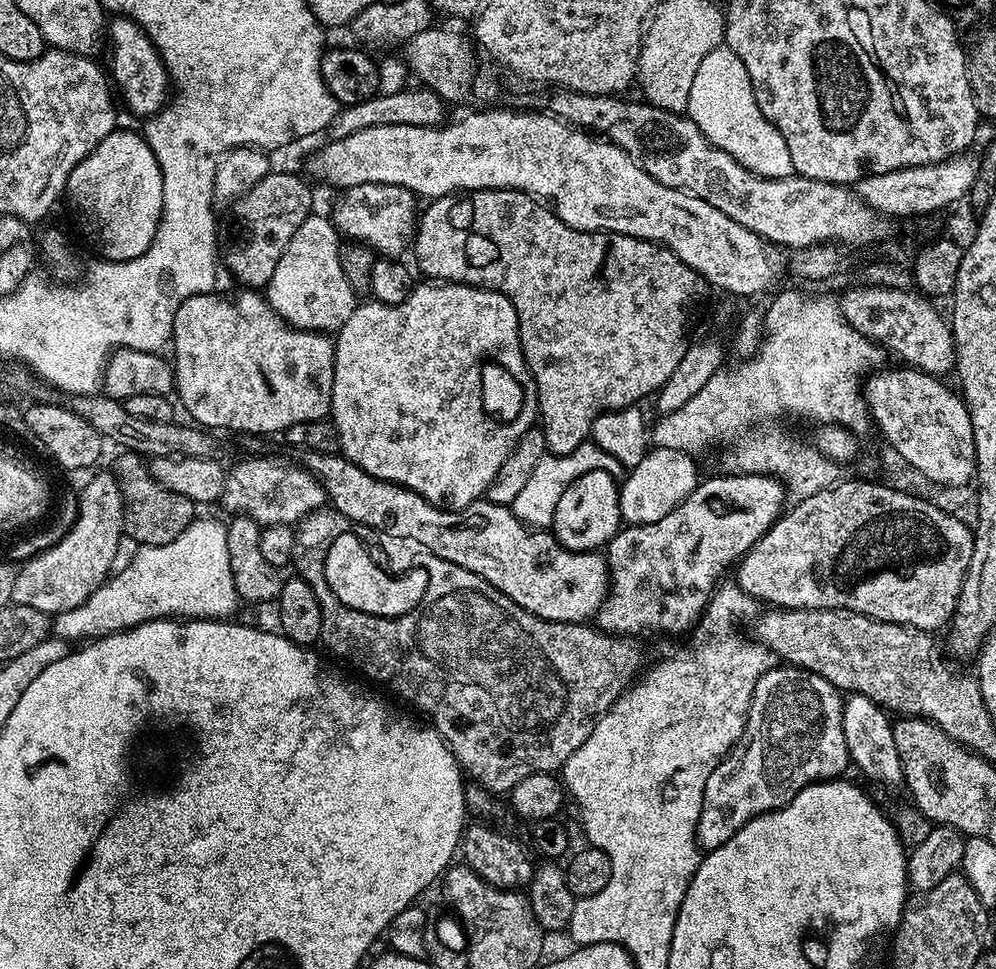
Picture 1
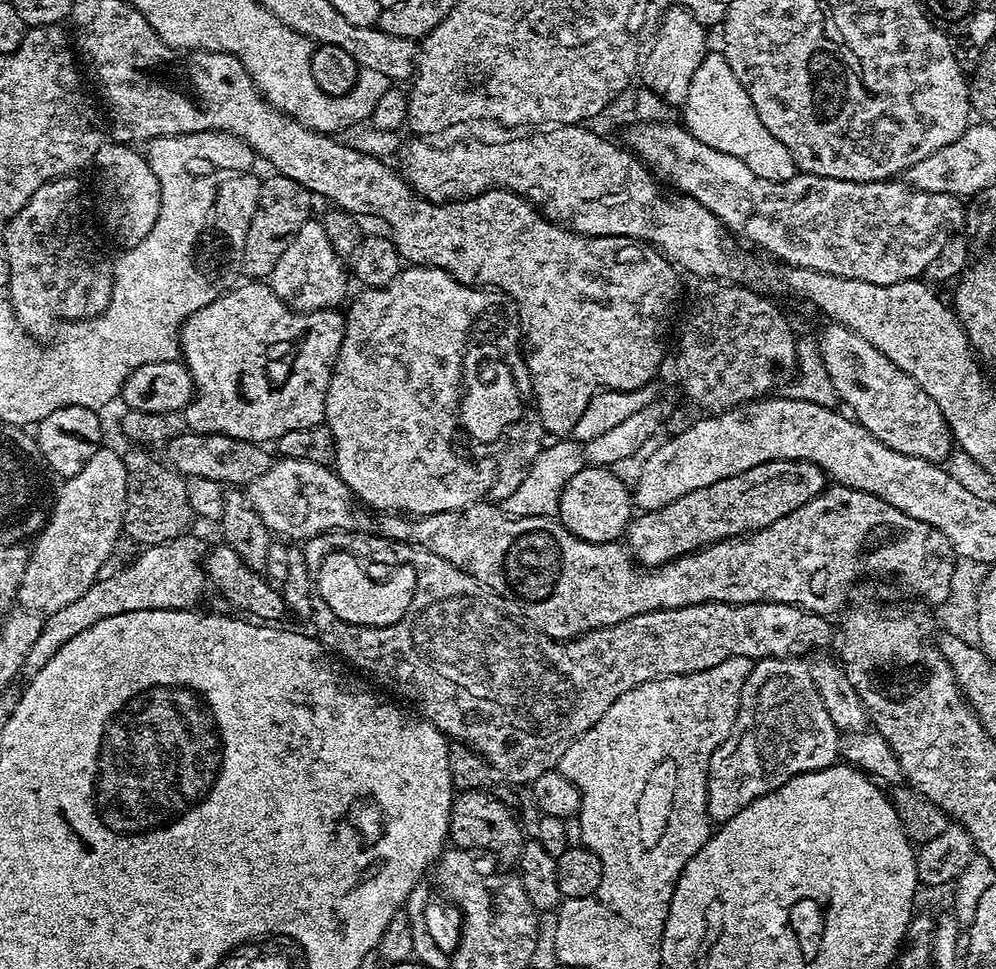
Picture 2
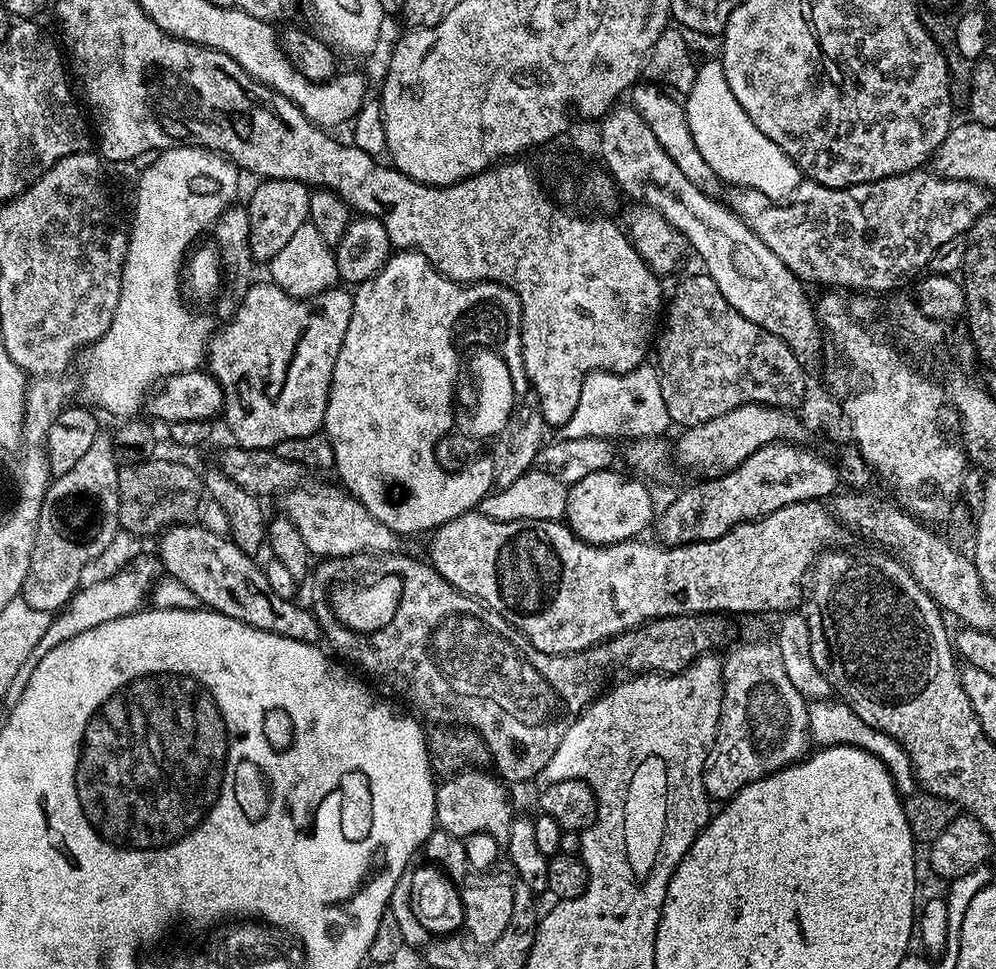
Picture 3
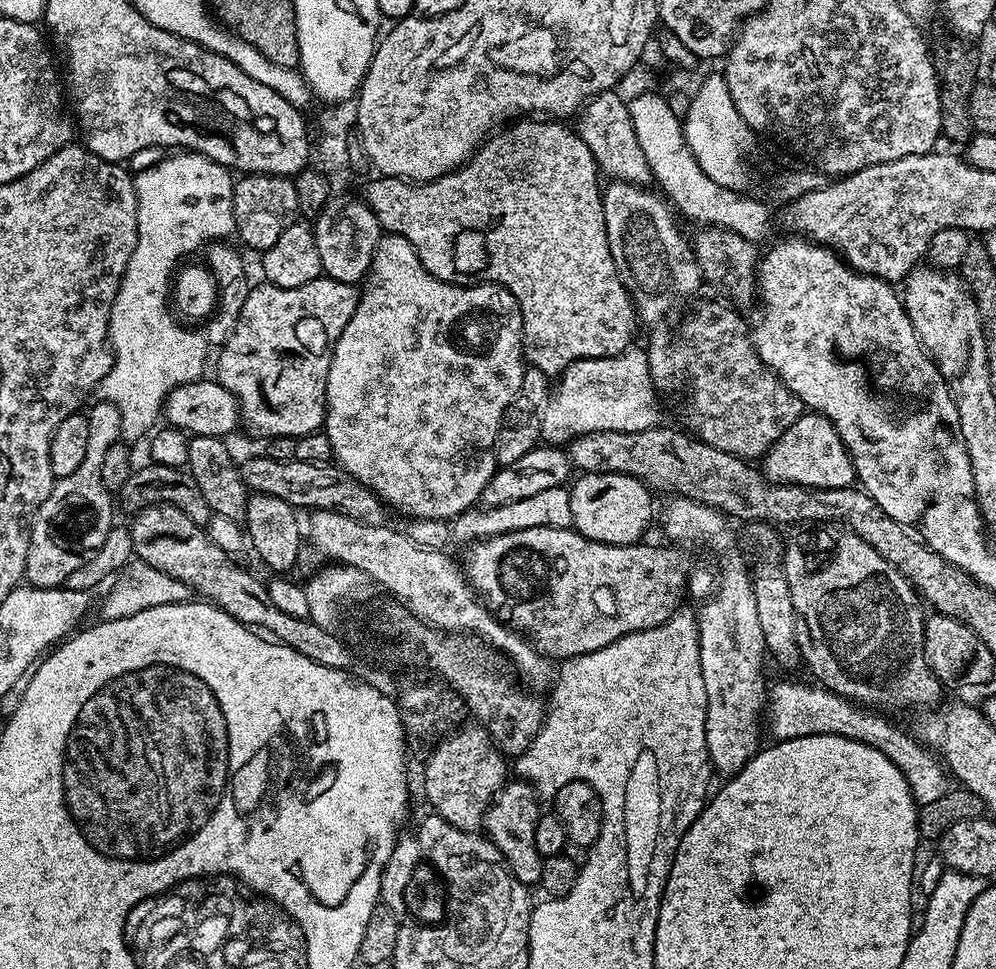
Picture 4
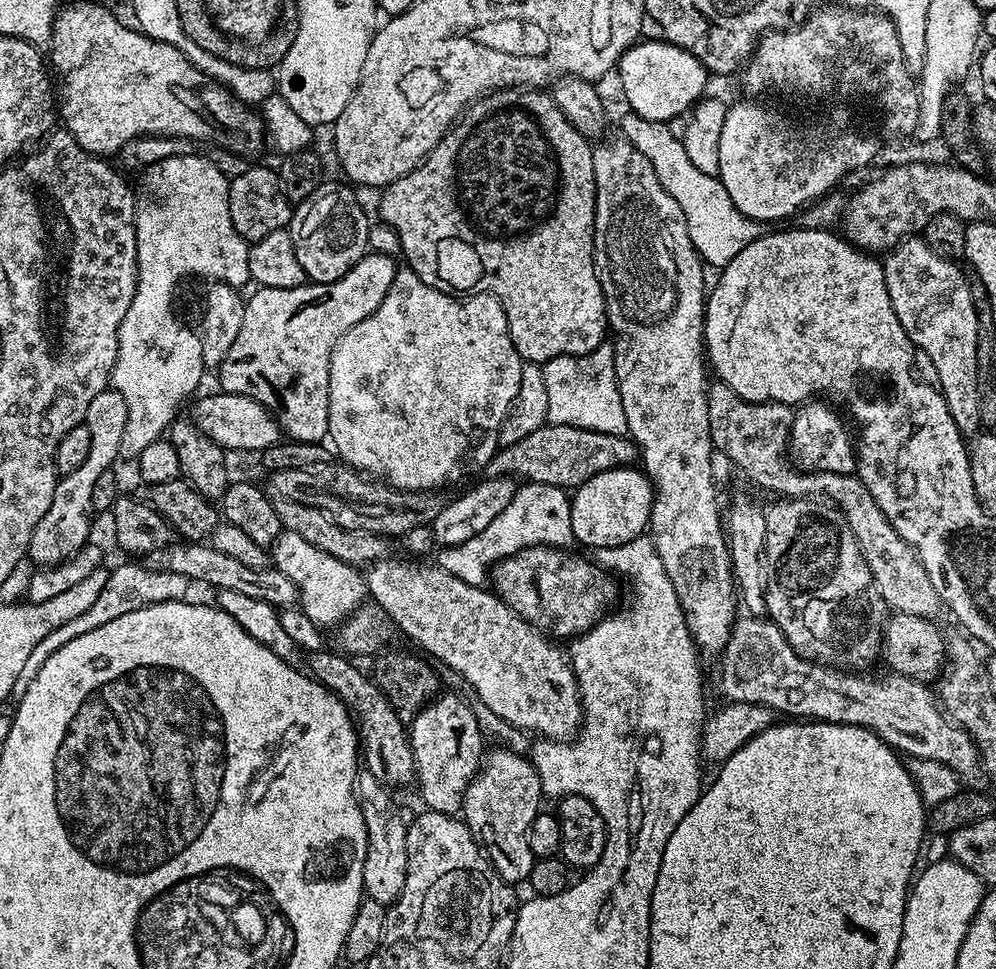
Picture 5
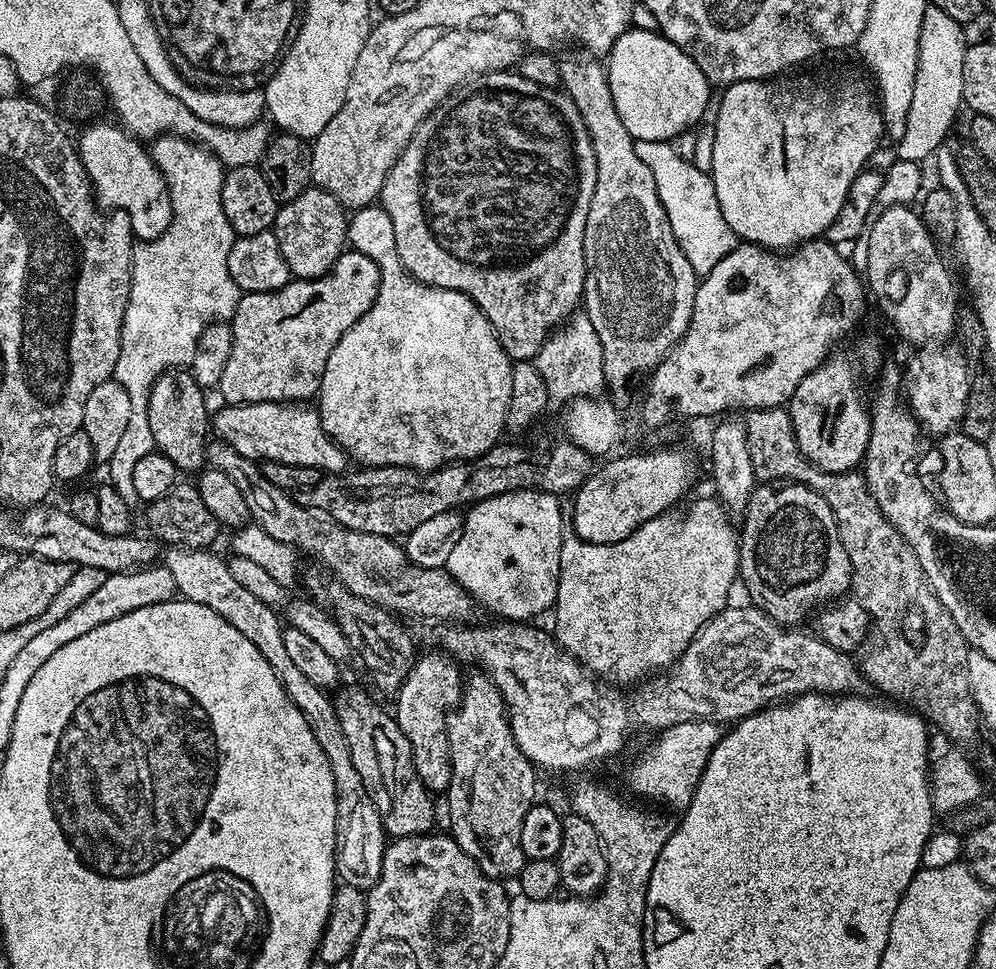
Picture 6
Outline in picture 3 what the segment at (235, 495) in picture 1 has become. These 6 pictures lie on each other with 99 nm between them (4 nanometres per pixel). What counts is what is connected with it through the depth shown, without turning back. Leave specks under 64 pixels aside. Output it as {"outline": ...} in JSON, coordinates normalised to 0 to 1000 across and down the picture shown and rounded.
{"outline":[[[302,502],[284,509],[284,527],[299,543],[303,559],[307,559],[310,571],[317,574],[361,574],[364,570],[394,570],[400,560],[400,554],[367,522],[363,522],[355,513],[349,511],[344,503],[323,502],[309,504]]]}

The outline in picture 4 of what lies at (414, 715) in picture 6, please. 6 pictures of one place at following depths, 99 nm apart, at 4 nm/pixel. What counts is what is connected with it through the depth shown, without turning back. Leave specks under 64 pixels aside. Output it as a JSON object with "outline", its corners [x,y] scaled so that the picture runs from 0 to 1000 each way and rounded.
{"outline":[[[467,746],[458,753],[463,755],[455,754],[441,765],[443,768],[435,774],[426,793],[426,817],[437,841],[448,844],[448,848],[466,859],[477,860],[485,851],[491,830],[511,804],[512,793],[506,789],[507,781],[487,751],[481,746],[473,746]]]}

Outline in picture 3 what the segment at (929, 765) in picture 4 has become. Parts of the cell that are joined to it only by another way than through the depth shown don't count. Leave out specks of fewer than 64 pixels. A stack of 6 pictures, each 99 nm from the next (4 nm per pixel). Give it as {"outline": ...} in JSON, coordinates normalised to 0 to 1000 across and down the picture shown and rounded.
{"outline":[[[839,720],[830,722],[816,722],[811,728],[811,759],[816,769],[823,772],[836,772],[837,770],[857,770],[878,778],[890,791],[894,803],[898,807],[905,822],[911,824],[922,815],[920,797],[916,793],[916,784],[911,774],[903,768],[894,757],[886,753],[878,753],[878,749],[869,749],[861,737],[853,733],[853,729]]]}

